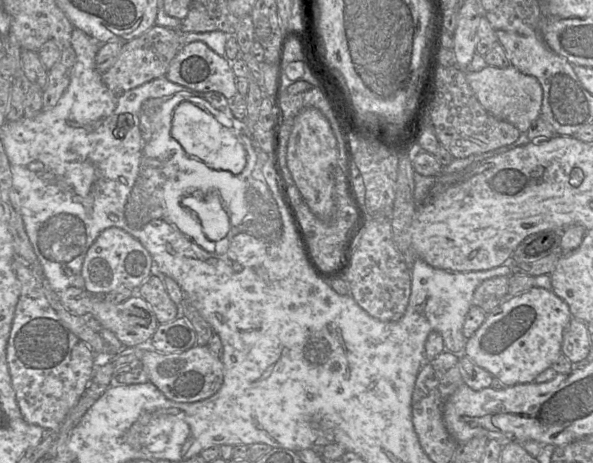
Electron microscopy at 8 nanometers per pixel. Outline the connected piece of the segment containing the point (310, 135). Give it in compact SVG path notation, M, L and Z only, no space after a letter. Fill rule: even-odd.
M305 108L295 117L287 152L288 169L311 212L329 220L333 205L333 186L338 163L338 143L326 116L316 108Z

